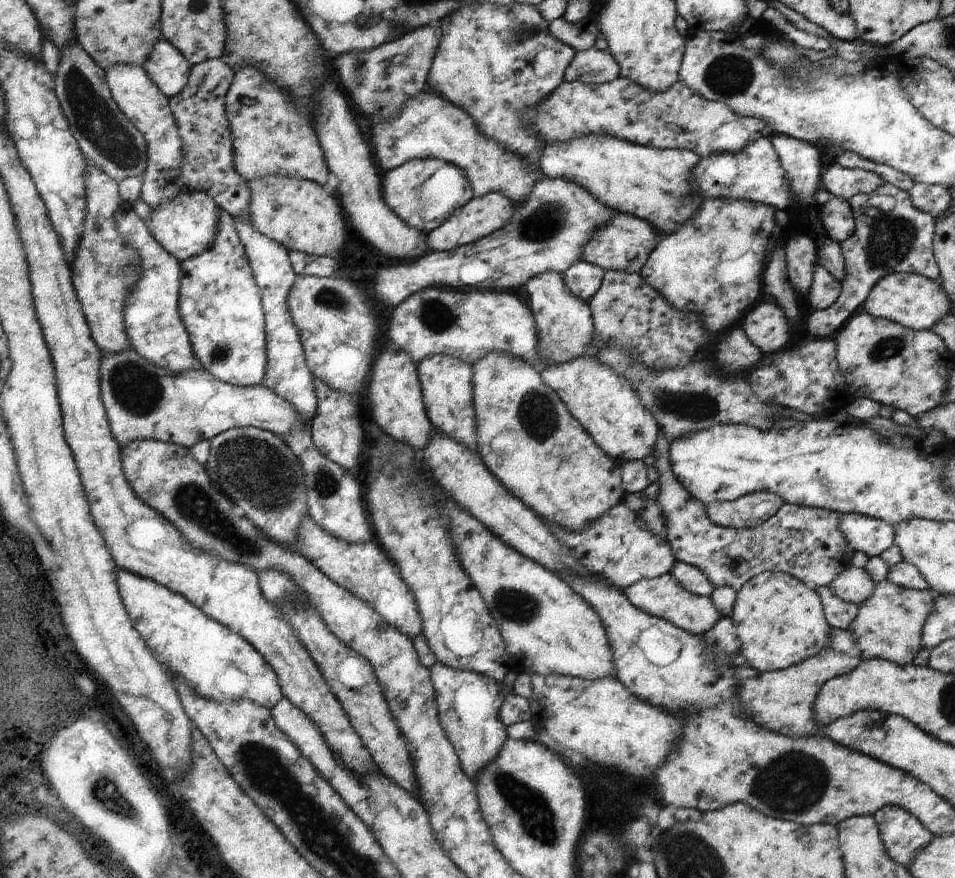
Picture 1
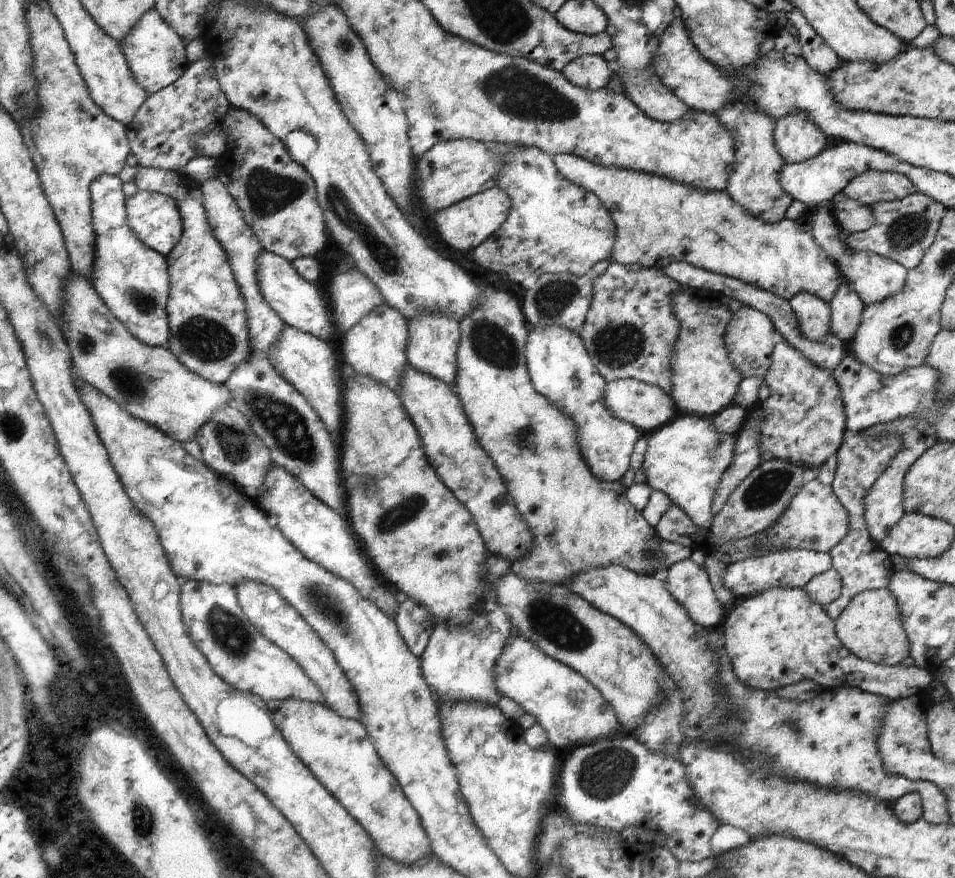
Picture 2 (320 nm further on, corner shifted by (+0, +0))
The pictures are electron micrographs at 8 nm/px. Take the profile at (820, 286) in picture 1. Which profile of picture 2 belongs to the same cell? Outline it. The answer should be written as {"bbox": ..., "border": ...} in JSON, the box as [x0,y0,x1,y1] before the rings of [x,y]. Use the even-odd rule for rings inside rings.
{"bbox":[552,153,841,303],"border":[[[565,153],[553,154],[552,161],[559,174],[573,184],[592,192],[610,214],[614,224],[615,240],[610,258],[622,264],[639,264],[642,268],[663,268],[675,261],[686,262],[706,271],[725,275],[748,285],[773,293],[788,300],[799,291],[805,291],[828,303],[841,280],[838,268],[827,259],[810,236],[810,221],[807,212],[794,220],[783,217],[779,222],[766,223],[752,217],[725,191],[700,191],[676,183],[659,175],[639,171],[602,167],[587,159]]]}

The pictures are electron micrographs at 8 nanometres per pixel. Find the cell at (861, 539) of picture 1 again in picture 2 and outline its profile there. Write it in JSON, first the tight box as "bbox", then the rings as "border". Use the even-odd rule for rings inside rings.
{"bbox":[753,477,847,557],"border":[[[807,477],[778,519],[762,533],[759,532],[762,537],[758,540],[758,552],[753,556],[762,557],[767,553],[791,549],[828,553],[847,534],[847,527],[846,510],[835,498],[830,485]]]}

